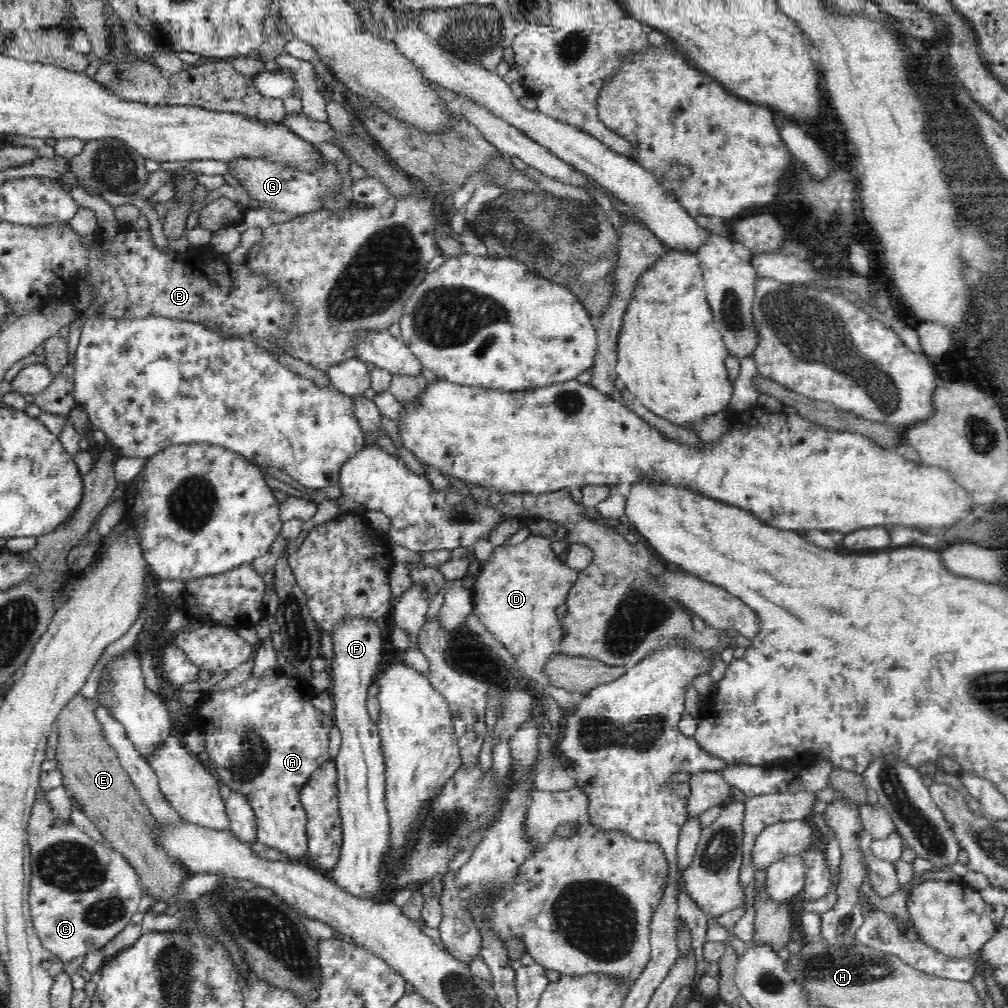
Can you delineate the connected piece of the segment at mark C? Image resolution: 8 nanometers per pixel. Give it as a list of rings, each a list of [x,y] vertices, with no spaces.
[[[40,794],[36,796],[33,804],[28,836],[32,869],[29,909],[34,933],[38,935],[44,948],[58,956],[63,963],[77,960],[77,957],[85,957],[118,936],[138,910],[142,897],[149,895],[148,889],[140,883],[136,869],[122,853],[96,842],[72,822],[65,824],[64,821],[53,818],[49,806]]]

